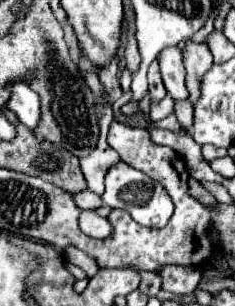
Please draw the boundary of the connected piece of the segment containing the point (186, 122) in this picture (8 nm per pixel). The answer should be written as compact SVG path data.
M189 100L185 104L177 104L175 106L175 116L177 116L181 128L191 134L191 126L193 126L193 106L189 104Z

